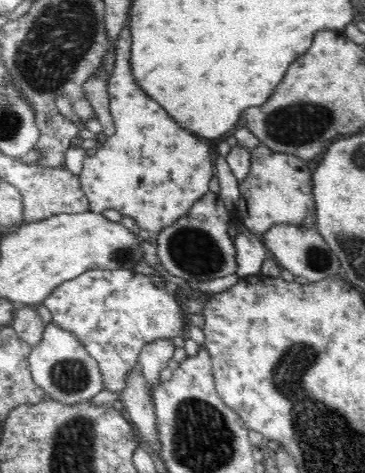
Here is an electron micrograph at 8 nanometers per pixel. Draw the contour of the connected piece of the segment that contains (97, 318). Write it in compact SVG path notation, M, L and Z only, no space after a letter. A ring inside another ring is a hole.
M90 269L68 279L56 286L54 291L42 302L52 314L52 320L62 330L68 330L81 345L98 362L104 383L104 390L114 392L121 400L126 386L127 376L139 365L141 352L147 344L157 340L170 340L176 337L182 338L184 329L188 329L189 315L185 315L178 304L176 296L171 288L158 288L150 277L128 269Z

